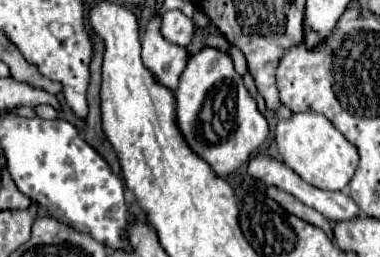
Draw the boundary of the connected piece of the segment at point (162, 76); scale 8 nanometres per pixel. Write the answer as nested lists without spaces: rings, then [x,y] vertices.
[[[154,16],[148,26],[146,34],[142,36],[142,62],[152,72],[154,80],[168,90],[176,90],[180,74],[186,68],[184,48],[172,46],[160,38],[160,18]]]

